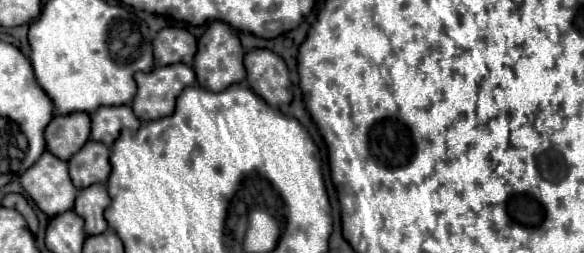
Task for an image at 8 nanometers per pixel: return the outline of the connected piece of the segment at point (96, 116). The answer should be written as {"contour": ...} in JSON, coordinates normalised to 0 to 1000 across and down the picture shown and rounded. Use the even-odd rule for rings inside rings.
{"contour":[[[219,411],[171,419],[158,451],[158,545],[164,561],[178,561],[182,577],[192,577],[192,561],[202,545],[209,506],[233,514],[236,498],[240,498],[240,474],[229,458]]]}

